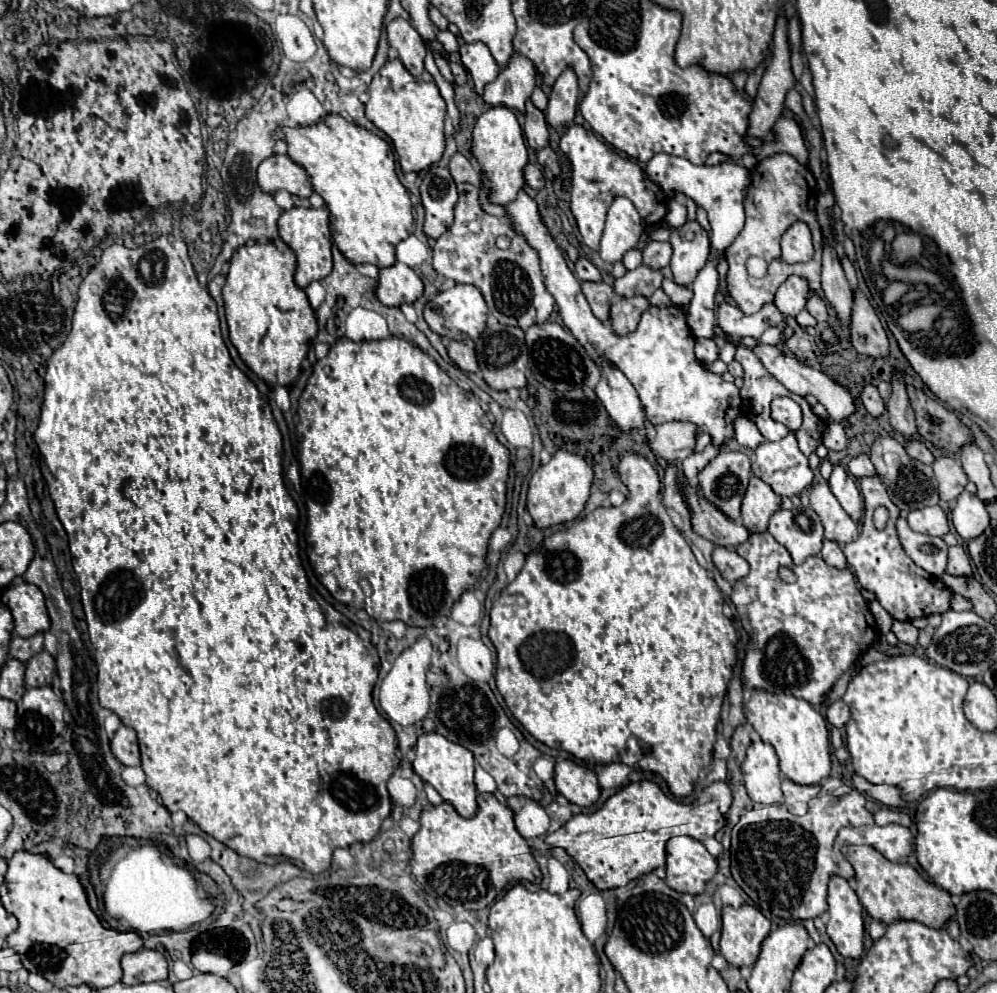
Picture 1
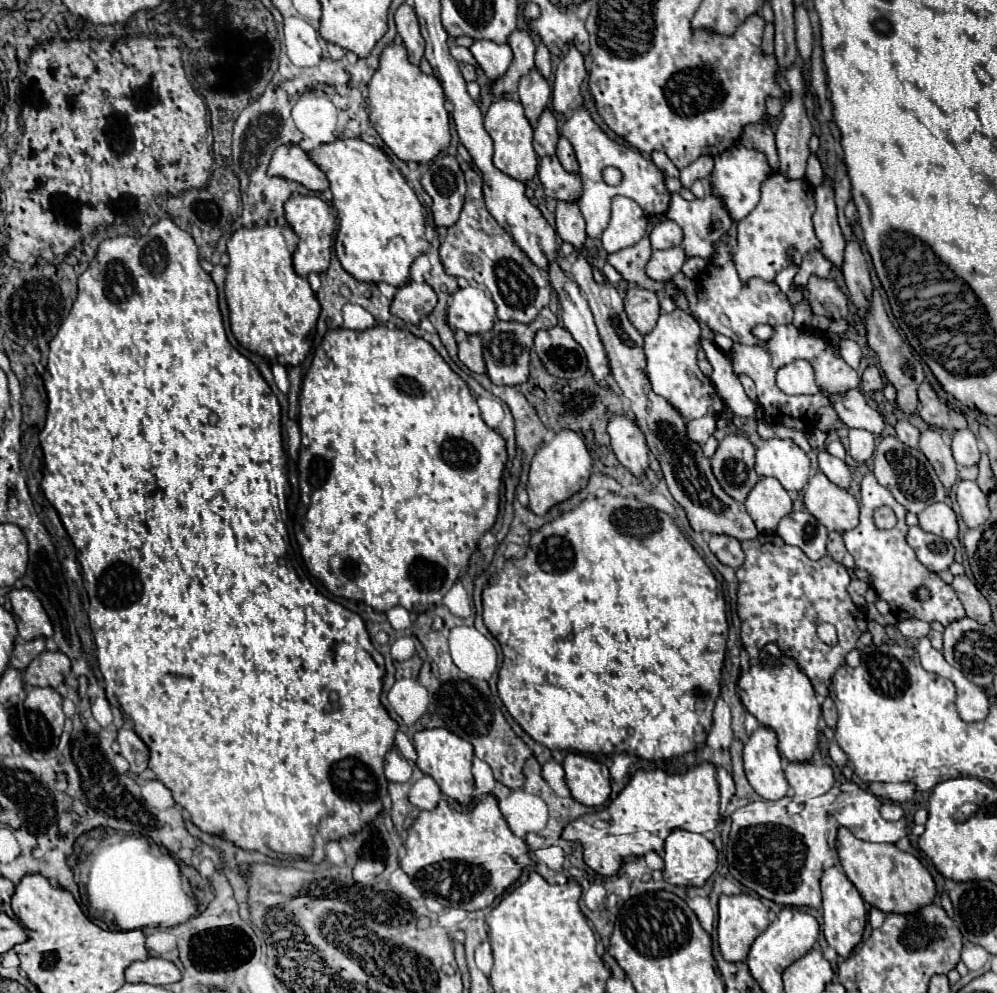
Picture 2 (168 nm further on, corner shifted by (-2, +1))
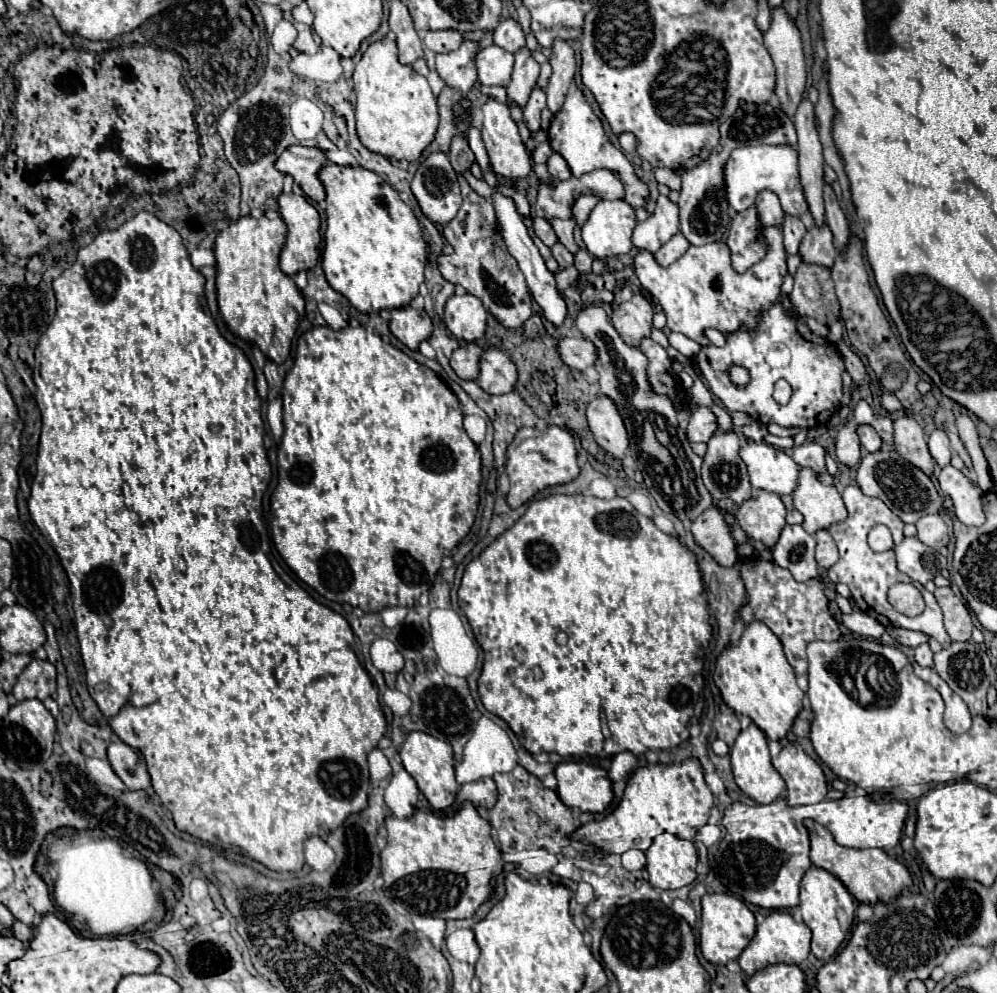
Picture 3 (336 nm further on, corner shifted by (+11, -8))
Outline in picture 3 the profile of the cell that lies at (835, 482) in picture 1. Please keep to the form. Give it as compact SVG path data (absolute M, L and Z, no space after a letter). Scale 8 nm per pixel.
M807 441L803 445L793 447L791 457L799 467L811 467L817 475L827 471L827 467L825 467L825 449L821 445L817 445L815 441Z

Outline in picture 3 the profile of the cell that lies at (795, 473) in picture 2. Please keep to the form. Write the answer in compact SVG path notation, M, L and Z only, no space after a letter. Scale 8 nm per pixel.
M747 443L741 447L739 457L747 465L753 487L777 493L779 497L793 493L799 467L785 451L767 443Z

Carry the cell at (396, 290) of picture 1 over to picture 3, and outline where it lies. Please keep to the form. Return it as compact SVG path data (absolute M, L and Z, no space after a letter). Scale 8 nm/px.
M405 305L391 311L389 329L409 349L417 349L419 343L431 335L433 325L431 325L431 317L425 311Z

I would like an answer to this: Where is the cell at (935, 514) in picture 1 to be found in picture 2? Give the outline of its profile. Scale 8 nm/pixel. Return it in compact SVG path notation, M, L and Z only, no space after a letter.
M938 502L938 504L932 504L928 506L924 512L918 514L918 520L920 520L920 528L926 530L926 532L932 532L940 538L946 538L946 540L954 540L958 536L958 522L956 522L956 514L954 510L944 504L944 502Z

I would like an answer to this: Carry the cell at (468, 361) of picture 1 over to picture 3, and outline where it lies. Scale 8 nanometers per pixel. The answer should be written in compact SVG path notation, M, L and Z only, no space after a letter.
M461 343L451 355L453 371L467 381L477 379L479 375L479 353L481 349L475 343Z

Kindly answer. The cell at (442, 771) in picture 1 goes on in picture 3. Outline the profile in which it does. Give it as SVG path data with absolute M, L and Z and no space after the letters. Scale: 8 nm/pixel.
M413 731L403 741L403 745L399 749L399 755L403 759L405 771L415 779L417 787L427 797L427 801L431 803L433 809L445 809L445 807L453 805L455 793L459 791L459 785L455 781L453 749L451 749L451 745L447 745L447 741L439 741L439 739L435 739L435 737L427 735L427 733Z

